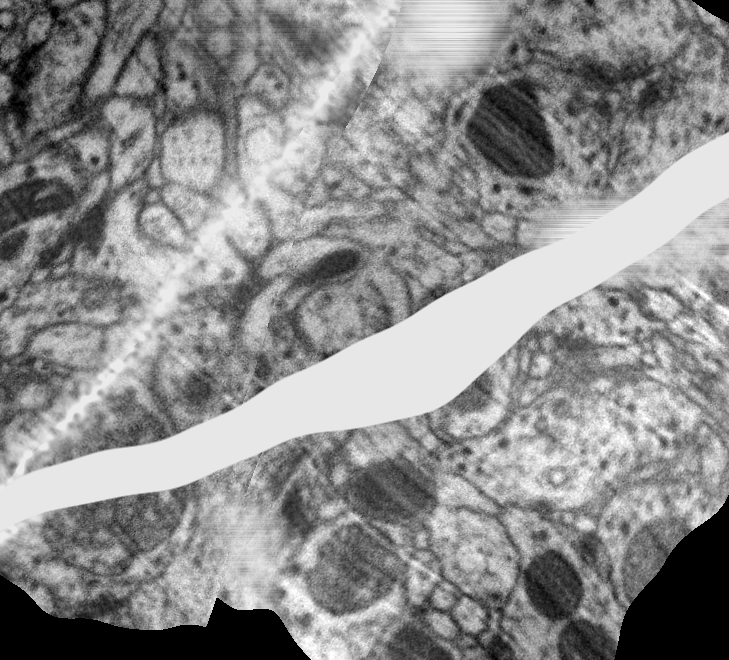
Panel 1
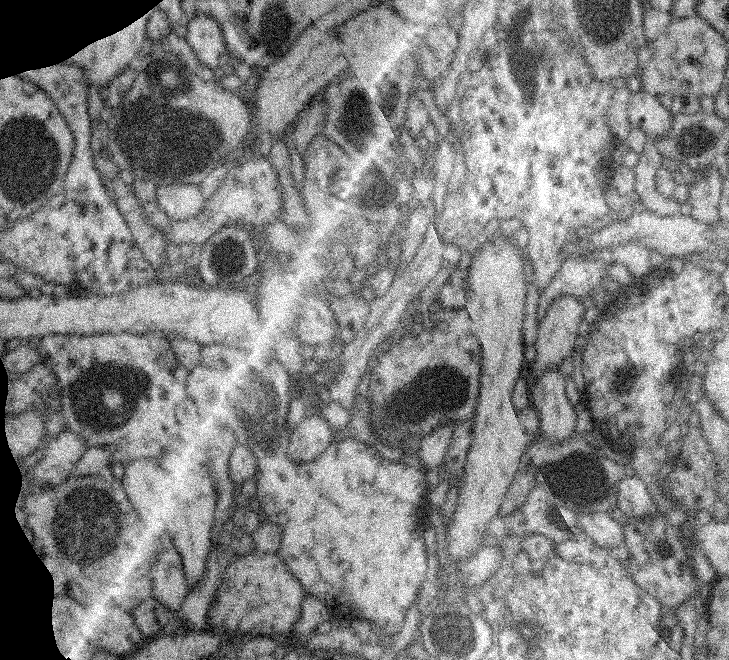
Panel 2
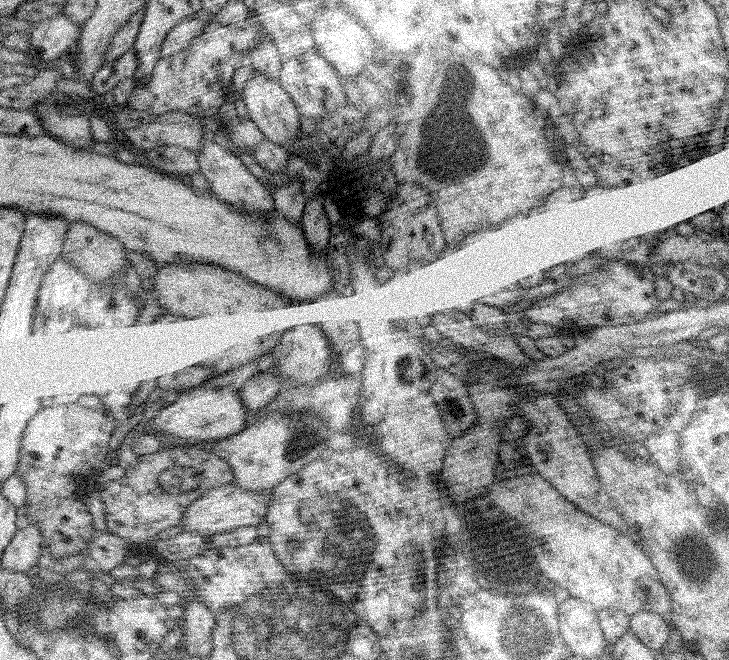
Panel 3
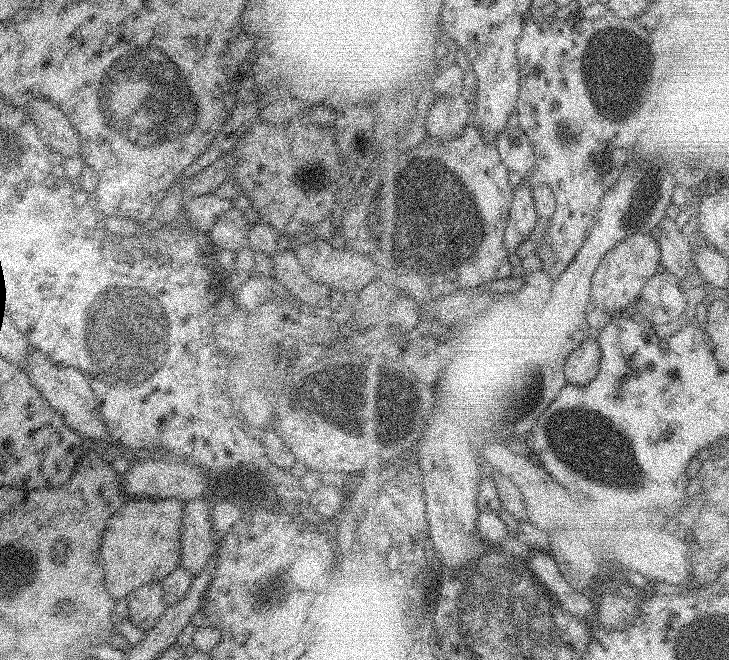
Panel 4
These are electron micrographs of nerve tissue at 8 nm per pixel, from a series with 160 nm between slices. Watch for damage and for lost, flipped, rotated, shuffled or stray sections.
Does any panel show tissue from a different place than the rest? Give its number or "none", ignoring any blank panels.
2

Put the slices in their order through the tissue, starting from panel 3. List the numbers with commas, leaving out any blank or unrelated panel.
3, 1, 4

